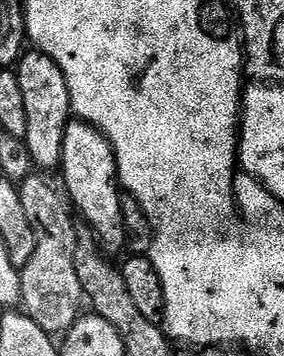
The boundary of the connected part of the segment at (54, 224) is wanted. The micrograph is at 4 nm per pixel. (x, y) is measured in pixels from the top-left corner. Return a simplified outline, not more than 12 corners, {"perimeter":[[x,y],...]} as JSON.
{"perimeter":[[46,179],[19,187],[36,237],[22,309],[60,336],[85,301],[77,223]]}

